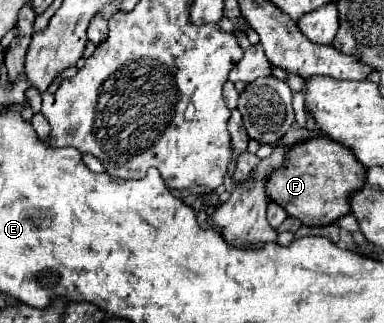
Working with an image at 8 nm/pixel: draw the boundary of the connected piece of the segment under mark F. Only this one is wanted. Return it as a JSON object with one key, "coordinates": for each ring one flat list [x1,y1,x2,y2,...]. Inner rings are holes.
{"coordinates":[[316,136,294,144,286,152,286,162,266,178,266,194,282,206,288,216,298,218,304,226,328,226,350,212,350,194,364,184,366,168,342,144]]}

